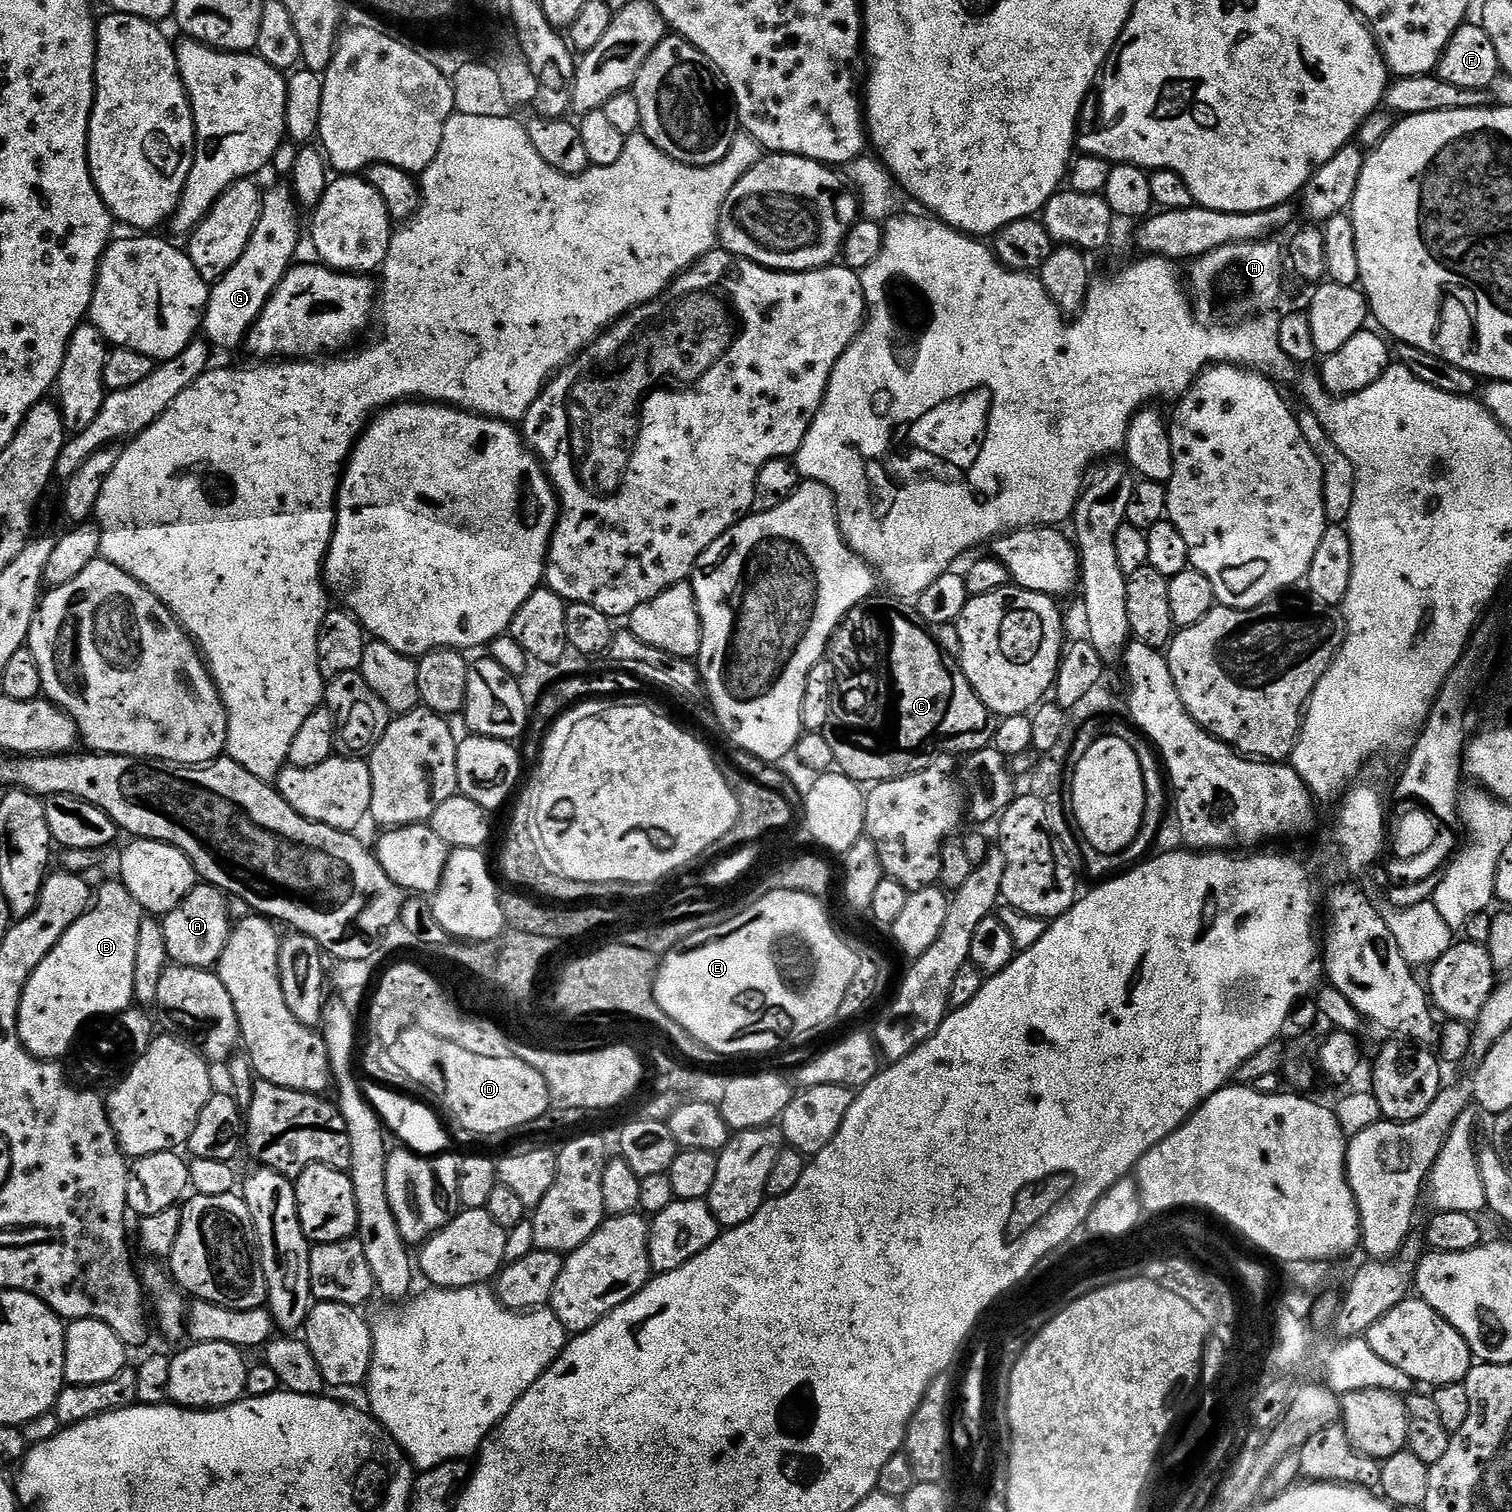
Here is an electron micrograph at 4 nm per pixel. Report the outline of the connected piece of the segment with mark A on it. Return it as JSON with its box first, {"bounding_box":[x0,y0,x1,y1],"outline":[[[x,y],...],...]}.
{"bounding_box":[162,882,230,969],"outline":[[[200,882],[180,904],[162,917],[168,959],[173,965],[211,969],[219,961],[230,931],[228,908],[224,900],[225,893],[219,888]]]}

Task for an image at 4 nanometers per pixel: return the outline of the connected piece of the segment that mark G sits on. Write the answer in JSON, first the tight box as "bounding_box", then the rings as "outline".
{"bounding_box":[202,187,301,349],"outline":[[[291,187],[272,188],[269,192],[267,189],[263,193],[258,226],[254,230],[254,234],[250,238],[242,258],[238,258],[238,262],[234,262],[234,266],[230,266],[230,270],[221,280],[215,281],[211,285],[208,294],[208,305],[204,311],[202,332],[213,349],[236,348],[239,344],[241,347],[247,341],[248,331],[252,329],[252,325],[255,324],[256,319],[262,314],[266,302],[272,297],[272,291],[278,286],[278,282],[282,282],[282,278],[297,259],[296,247],[300,244],[299,214],[301,215]]]}

